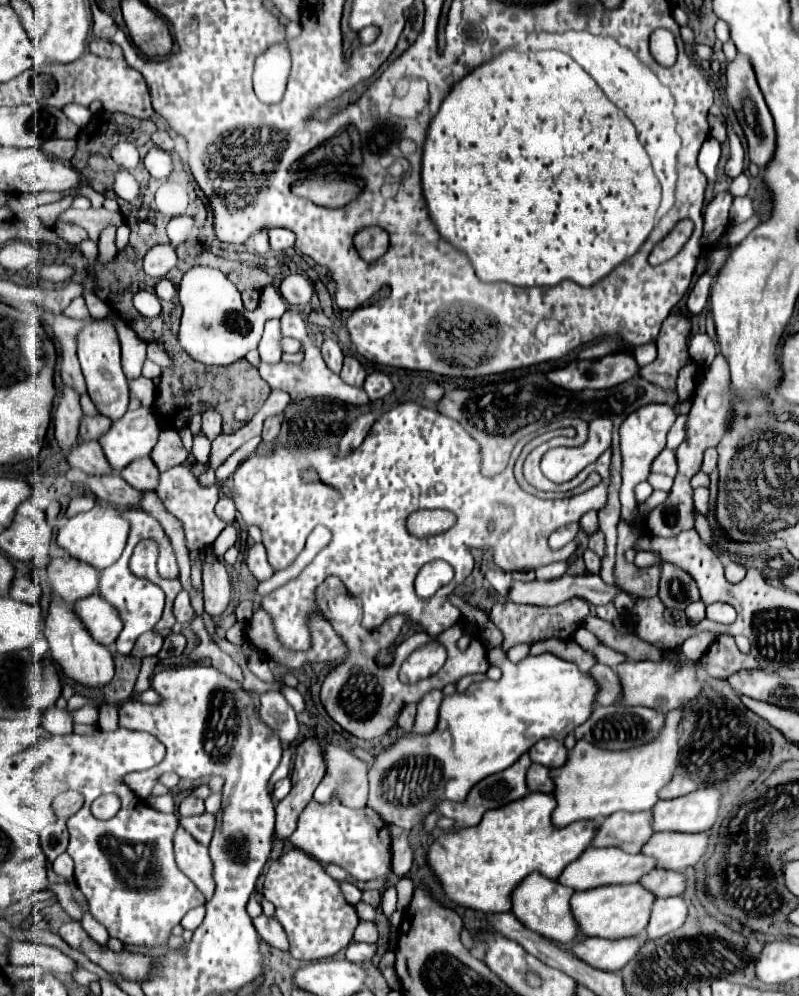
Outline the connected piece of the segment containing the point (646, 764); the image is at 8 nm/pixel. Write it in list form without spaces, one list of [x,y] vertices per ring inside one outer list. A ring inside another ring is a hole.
[[[682,707],[672,709],[666,715],[666,727],[660,737],[644,747],[634,747],[628,751],[602,751],[592,743],[578,739],[574,755],[570,751],[564,767],[552,769],[550,777],[554,779],[554,797],[556,809],[552,811],[554,827],[566,827],[568,823],[590,819],[600,821],[616,811],[648,811],[658,801],[658,791],[672,779],[678,767],[678,723],[682,719]],[[558,777],[558,783],[556,783]]]

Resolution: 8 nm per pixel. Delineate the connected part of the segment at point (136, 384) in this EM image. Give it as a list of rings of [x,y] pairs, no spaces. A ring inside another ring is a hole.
[[[136,377],[136,379],[132,379],[130,381],[130,391],[132,391],[132,395],[140,401],[140,405],[142,407],[150,407],[152,405],[152,401],[154,401],[154,383],[150,381],[150,379],[146,379],[146,377]]]

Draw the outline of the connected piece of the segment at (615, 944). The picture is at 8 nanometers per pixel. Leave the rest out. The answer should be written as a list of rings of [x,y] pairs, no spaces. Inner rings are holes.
[[[644,935],[618,939],[618,941],[590,937],[584,941],[578,941],[570,949],[570,953],[576,955],[576,959],[600,971],[620,971],[620,967],[624,967],[624,963],[628,963],[632,955],[636,955],[636,951],[642,947],[644,941],[648,941],[648,937]]]

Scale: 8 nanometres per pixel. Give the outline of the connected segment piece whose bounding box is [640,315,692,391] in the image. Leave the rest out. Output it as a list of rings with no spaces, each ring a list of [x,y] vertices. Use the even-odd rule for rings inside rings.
[[[670,315],[658,335],[658,357],[650,365],[642,367],[640,377],[668,391],[676,391],[678,371],[690,363],[688,335],[692,321],[686,315]]]

